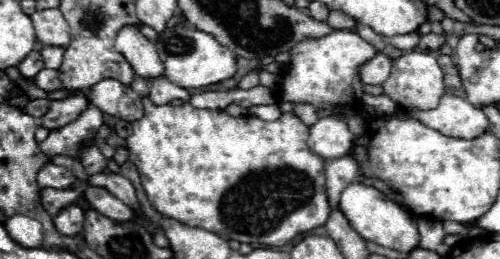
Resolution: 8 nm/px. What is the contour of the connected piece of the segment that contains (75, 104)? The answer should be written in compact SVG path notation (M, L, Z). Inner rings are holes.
M72 92L70 96L66 96L62 100L54 100L50 104L50 110L46 112L46 116L42 116L42 126L48 130L62 128L62 126L74 122L86 106L88 106L88 98L82 92Z

